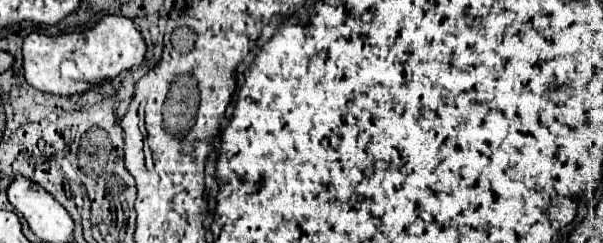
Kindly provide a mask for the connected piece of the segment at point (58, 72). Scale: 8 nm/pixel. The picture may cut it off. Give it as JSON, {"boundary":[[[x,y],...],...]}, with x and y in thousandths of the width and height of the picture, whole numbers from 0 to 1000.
{"boundary":[[[174,66],[141,132],[75,148],[51,132],[38,165],[41,329],[68,379],[91,395],[121,395],[151,370],[154,354],[187,329],[204,288],[217,288],[240,247],[244,181],[237,140],[214,74]]]}

